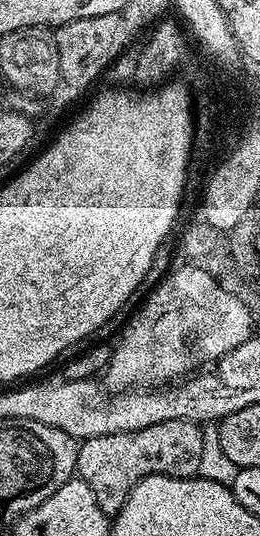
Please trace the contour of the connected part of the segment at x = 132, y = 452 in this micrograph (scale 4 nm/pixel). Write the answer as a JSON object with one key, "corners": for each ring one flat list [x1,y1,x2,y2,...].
{"corners":[[178,419,149,425,140,431,126,431,123,435,103,435,94,444,99,459,91,459,90,442,80,442,78,478,93,489,100,509,114,517,125,505,132,489,145,477,171,475,175,479,190,479,198,476,203,463,203,431,198,423]]}

